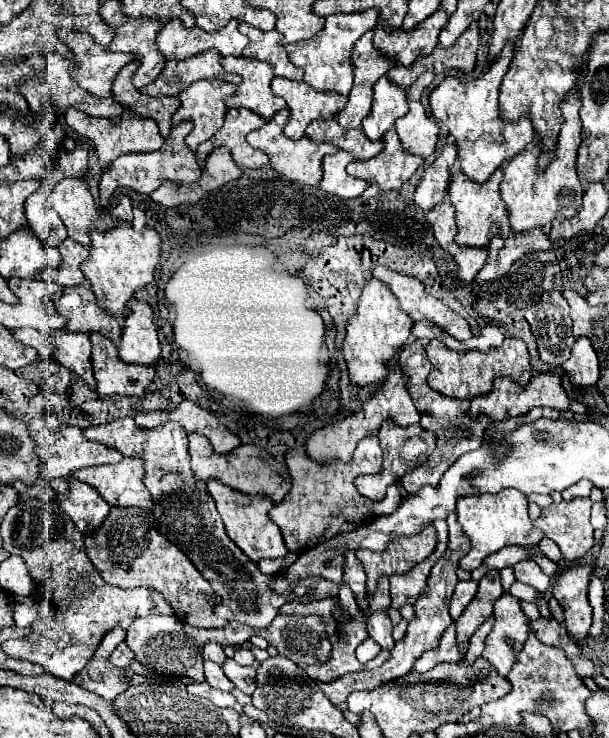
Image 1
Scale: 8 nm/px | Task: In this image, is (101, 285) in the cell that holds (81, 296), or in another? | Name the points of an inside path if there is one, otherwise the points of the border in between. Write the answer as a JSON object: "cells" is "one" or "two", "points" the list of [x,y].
{"cells":"two","points":[[87,282],[90,284],[99,306],[109,312],[114,318],[121,320]]}

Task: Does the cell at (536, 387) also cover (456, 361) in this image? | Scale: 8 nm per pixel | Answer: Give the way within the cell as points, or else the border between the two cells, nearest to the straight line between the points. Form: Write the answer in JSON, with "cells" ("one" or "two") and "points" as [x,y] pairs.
{"cells":"two","points":[[470,401],[473,398],[477,398],[477,396],[490,392],[494,381],[498,377],[510,376],[519,384],[527,385],[533,372]]}

